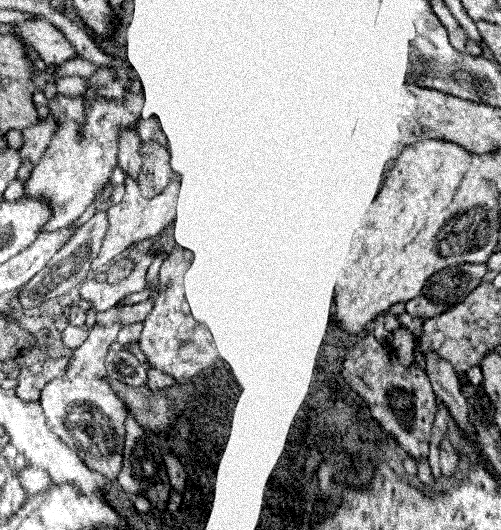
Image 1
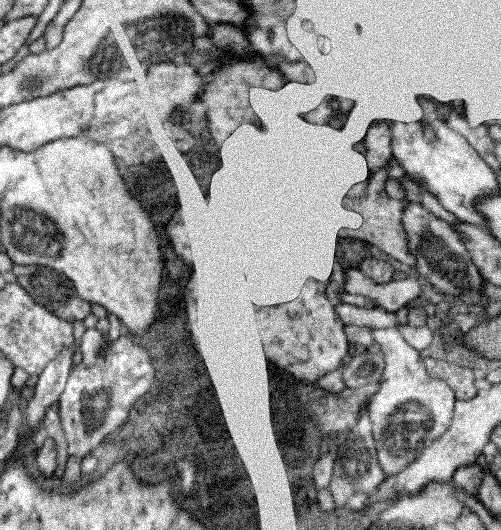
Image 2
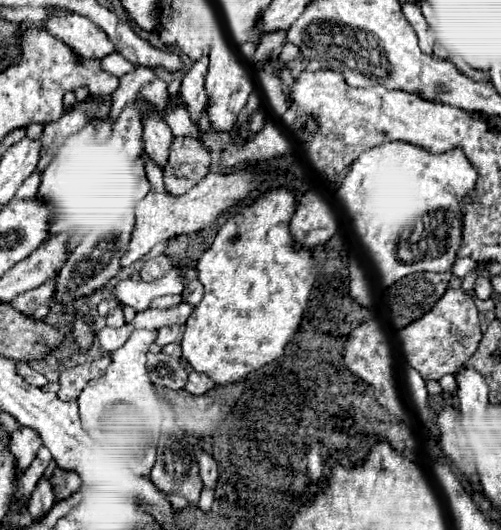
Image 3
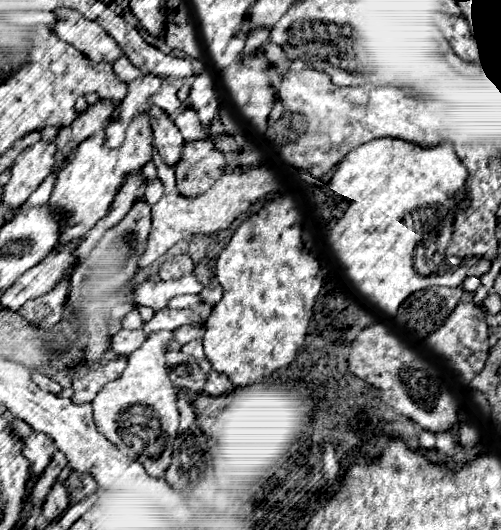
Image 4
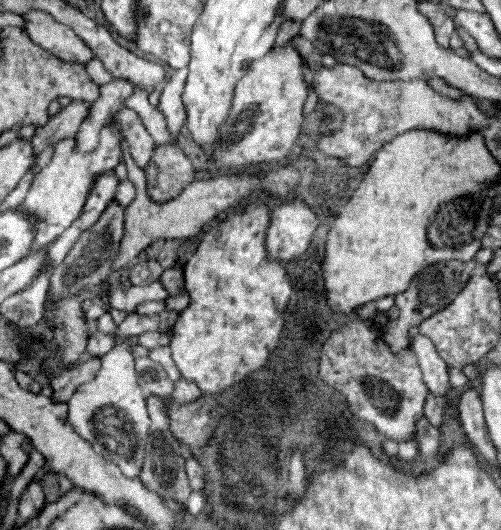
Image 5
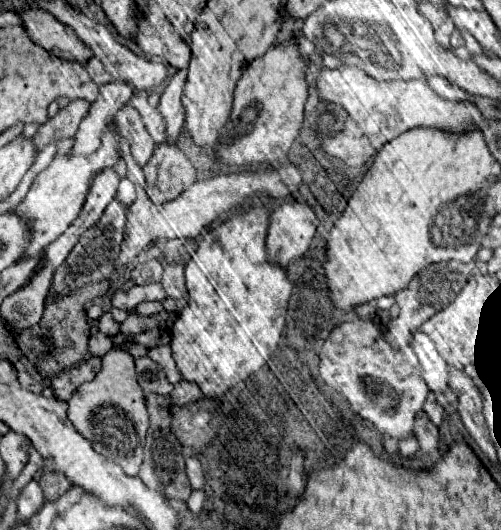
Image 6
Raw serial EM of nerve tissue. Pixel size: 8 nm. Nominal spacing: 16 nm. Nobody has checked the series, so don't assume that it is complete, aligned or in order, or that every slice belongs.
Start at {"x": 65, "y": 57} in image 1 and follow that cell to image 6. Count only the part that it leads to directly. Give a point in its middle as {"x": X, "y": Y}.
{"x": 59, "y": 38}

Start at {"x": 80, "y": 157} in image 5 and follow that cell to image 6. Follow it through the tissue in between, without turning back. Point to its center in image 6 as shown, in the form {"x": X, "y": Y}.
{"x": 58, "y": 194}

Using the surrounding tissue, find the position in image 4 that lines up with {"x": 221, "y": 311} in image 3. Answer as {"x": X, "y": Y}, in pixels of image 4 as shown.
{"x": 239, "y": 312}

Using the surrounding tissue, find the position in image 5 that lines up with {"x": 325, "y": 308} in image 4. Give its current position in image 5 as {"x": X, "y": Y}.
{"x": 297, "y": 312}

